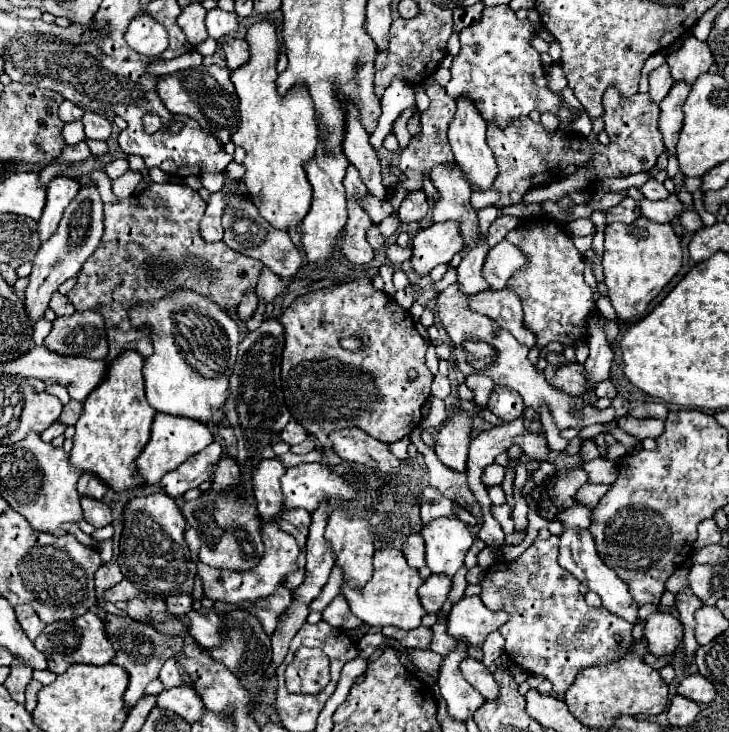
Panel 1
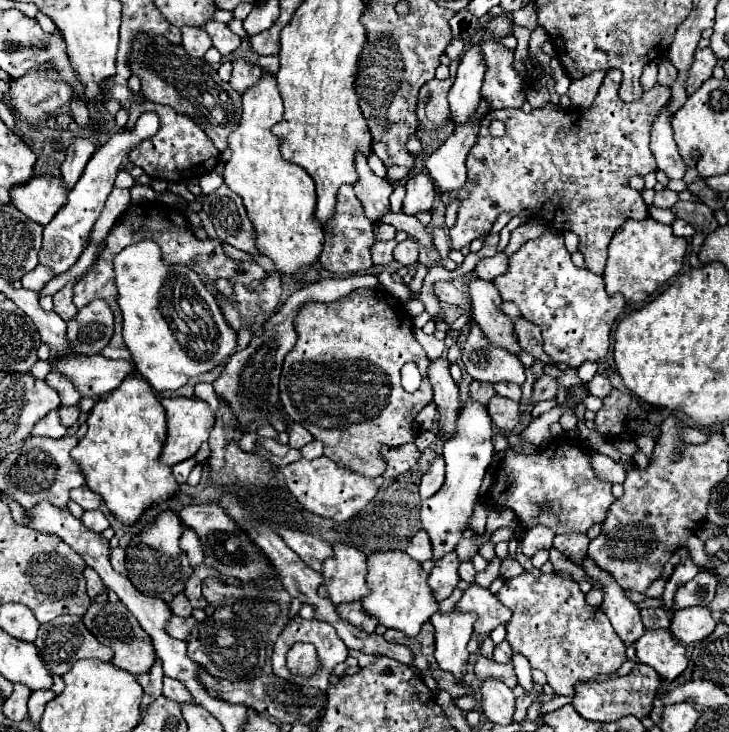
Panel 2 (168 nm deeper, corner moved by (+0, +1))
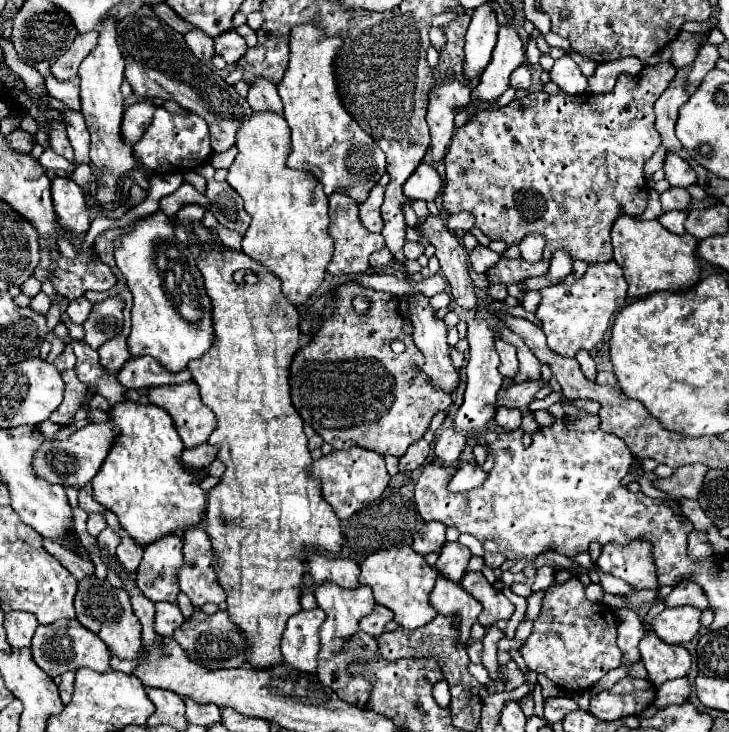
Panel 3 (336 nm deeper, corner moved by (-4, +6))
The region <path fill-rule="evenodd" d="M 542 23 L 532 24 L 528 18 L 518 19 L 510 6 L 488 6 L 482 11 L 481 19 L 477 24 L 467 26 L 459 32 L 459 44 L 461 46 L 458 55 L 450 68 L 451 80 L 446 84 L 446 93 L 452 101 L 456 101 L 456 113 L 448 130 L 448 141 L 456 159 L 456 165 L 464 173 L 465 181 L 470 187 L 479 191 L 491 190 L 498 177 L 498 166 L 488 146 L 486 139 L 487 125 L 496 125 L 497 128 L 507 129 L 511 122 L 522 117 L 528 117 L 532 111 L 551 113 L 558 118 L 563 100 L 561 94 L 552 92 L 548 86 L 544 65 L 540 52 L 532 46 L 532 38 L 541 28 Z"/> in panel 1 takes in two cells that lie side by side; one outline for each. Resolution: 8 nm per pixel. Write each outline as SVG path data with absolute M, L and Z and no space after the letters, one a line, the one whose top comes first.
M488 6L482 11L481 19L477 24L467 26L459 32L459 44L461 46L458 55L450 68L451 80L446 84L446 93L452 101L459 103L461 100L473 102L477 113L484 118L487 124L496 125L497 128L507 129L511 122L522 117L528 117L532 111L551 113L558 118L563 100L561 94L552 92L548 86L544 65L540 52L532 46L532 38L541 28L542 23L532 24L528 18L518 19L510 6Z
M461 100L456 106L456 113L448 130L448 141L456 159L456 165L461 169L461 173L464 173L465 181L468 181L470 187L474 186L479 191L491 190L498 177L498 166L486 139L488 124L477 113L473 102Z

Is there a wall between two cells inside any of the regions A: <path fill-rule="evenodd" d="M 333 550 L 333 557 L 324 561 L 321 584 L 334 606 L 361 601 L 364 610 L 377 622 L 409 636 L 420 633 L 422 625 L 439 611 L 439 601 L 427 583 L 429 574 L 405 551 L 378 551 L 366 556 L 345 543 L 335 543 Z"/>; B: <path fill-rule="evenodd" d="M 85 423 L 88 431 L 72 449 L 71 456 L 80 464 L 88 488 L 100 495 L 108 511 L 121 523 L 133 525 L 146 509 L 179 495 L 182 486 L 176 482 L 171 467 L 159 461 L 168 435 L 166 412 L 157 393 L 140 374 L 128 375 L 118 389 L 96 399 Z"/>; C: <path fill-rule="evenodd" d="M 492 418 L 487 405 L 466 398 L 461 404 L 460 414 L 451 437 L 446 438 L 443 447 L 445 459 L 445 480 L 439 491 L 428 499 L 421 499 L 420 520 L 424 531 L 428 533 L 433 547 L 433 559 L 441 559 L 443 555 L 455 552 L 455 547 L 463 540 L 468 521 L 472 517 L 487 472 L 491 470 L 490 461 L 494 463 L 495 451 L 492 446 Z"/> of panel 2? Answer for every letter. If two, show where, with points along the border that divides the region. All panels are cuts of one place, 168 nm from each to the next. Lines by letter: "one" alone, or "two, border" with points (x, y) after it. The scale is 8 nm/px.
A: two, border (367, 556), (365, 559), (366, 572), (364, 578), (368, 593), (360, 600)
B: one
C: one

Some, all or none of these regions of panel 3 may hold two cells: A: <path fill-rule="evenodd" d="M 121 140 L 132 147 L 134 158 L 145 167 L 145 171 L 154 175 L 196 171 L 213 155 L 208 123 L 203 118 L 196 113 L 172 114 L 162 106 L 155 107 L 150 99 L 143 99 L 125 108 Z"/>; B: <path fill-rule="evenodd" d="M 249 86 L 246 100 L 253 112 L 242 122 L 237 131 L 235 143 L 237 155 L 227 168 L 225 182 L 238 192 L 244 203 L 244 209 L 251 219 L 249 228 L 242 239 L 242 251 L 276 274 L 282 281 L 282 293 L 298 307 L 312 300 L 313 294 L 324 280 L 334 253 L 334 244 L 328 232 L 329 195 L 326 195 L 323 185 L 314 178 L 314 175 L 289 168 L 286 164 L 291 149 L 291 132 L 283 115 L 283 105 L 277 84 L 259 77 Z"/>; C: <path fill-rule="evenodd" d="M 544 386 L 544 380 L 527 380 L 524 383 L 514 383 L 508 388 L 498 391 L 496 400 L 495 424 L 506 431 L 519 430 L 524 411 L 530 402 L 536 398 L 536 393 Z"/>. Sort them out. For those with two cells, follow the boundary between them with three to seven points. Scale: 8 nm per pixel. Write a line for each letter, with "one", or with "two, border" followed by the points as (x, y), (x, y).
A: two, border (155, 107), (148, 127), (132, 147)
B: two, border (253, 111), (271, 110), (282, 114)
C: two, border (497, 407), (505, 405), (524, 410)

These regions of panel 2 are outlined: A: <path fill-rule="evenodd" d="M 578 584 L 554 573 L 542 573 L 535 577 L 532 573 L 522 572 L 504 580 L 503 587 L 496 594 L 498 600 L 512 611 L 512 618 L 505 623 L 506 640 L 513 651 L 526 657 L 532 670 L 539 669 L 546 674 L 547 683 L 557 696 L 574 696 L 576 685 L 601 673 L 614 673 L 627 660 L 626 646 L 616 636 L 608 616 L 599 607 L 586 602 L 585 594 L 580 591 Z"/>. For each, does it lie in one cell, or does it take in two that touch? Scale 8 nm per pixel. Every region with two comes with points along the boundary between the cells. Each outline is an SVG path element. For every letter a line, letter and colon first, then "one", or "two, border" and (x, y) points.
A: one

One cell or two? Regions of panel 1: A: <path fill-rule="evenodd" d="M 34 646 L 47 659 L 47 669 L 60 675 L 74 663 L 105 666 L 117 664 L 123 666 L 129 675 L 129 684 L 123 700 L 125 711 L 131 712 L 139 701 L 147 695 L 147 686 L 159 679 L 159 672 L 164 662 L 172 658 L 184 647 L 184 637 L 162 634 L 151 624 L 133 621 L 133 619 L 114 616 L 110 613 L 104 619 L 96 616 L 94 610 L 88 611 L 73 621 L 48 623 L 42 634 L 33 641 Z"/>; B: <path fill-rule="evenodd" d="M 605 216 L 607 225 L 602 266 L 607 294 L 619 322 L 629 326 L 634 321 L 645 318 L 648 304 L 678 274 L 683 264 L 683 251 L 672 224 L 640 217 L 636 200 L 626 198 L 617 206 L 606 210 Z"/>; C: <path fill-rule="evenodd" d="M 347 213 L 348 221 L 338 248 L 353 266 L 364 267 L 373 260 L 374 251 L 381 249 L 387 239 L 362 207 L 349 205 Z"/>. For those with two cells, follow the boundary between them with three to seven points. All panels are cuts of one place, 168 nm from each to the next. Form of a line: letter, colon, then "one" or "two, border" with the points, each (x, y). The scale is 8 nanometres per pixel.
A: two, border (103, 619), (107, 637), (115, 650), (112, 662)
B: two, border (639, 217), (630, 222), (612, 221), (607, 225)
C: two, border (372, 223), (365, 231), (365, 236), (367, 242), (374, 250)

